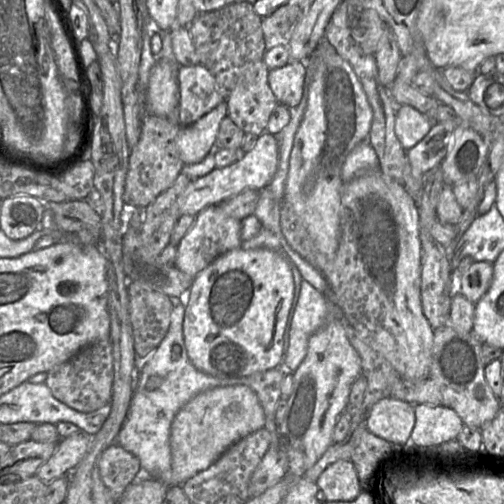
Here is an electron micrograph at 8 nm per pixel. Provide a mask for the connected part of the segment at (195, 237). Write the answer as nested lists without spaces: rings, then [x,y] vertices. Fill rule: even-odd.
[[[220,205],[205,208],[195,216],[194,224],[177,245],[174,265],[195,278],[219,256],[241,246],[241,226],[241,220],[227,215]]]

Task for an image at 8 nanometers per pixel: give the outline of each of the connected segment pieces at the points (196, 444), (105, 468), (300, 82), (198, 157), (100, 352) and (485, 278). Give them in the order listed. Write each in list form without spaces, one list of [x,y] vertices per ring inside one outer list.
[[[233,384],[204,391],[175,415],[170,428],[171,469],[174,485],[206,470],[229,447],[264,428],[265,414],[256,393],[247,385]]]
[[[113,443],[101,453],[98,470],[104,486],[113,500],[118,502],[140,471],[140,461],[119,444]]]
[[[305,61],[289,62],[281,68],[268,71],[269,86],[278,103],[288,108],[300,103],[307,75],[306,64]]]
[[[225,102],[191,125],[181,128],[177,149],[184,165],[201,162],[215,148],[215,140],[223,118],[227,116]]]
[[[111,341],[82,348],[69,360],[50,370],[44,383],[54,398],[79,412],[89,413],[107,403],[112,404],[114,358]]]
[[[474,262],[460,277],[456,278],[456,291],[476,304],[488,291],[493,279],[493,263]]]

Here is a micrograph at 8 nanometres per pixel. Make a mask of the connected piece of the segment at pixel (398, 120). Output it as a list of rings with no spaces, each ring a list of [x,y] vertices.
[[[397,106],[394,130],[406,151],[418,144],[431,128],[428,119],[412,106]]]

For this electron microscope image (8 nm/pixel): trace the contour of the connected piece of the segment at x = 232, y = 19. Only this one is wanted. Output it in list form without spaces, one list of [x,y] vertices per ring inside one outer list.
[[[247,1],[233,2],[216,10],[199,13],[187,26],[195,47],[199,65],[205,67],[213,75],[219,93],[227,98],[234,88],[240,69],[251,62],[263,60],[267,51],[261,28],[261,17],[253,8],[253,4]]]

